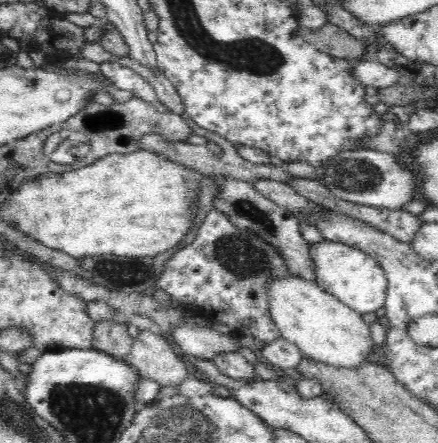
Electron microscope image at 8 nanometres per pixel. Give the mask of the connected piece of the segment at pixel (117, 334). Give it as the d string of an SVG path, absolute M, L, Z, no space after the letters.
M119 319L94 323L93 348L116 359L126 359L131 352L133 337L128 334L127 324Z

